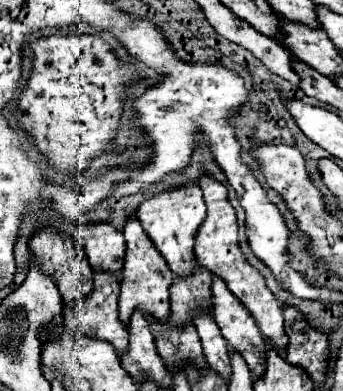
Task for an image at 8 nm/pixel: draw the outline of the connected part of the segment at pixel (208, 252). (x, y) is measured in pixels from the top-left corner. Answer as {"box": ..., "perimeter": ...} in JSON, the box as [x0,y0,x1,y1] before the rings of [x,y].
{"box":[196,176,288,350],"perimeter":[[[204,176],[200,180],[200,188],[204,192],[204,200],[206,200],[206,206],[208,206],[208,218],[204,220],[204,226],[200,226],[200,234],[196,234],[196,258],[198,258],[198,264],[226,282],[228,290],[254,316],[262,336],[270,342],[270,346],[274,350],[286,350],[288,336],[284,332],[282,308],[278,306],[278,302],[272,296],[272,292],[266,288],[266,282],[264,282],[262,274],[246,262],[246,258],[244,258],[244,254],[242,254],[242,250],[238,246],[236,214],[234,214],[232,204],[228,202],[226,188],[220,182],[216,182],[214,178],[210,178],[210,176]]]}

